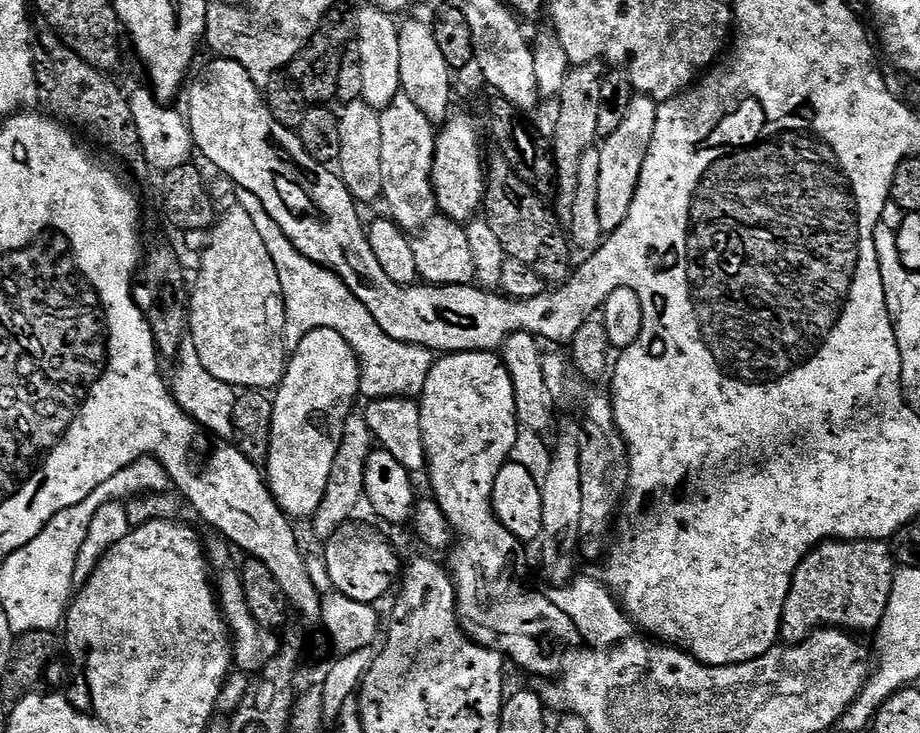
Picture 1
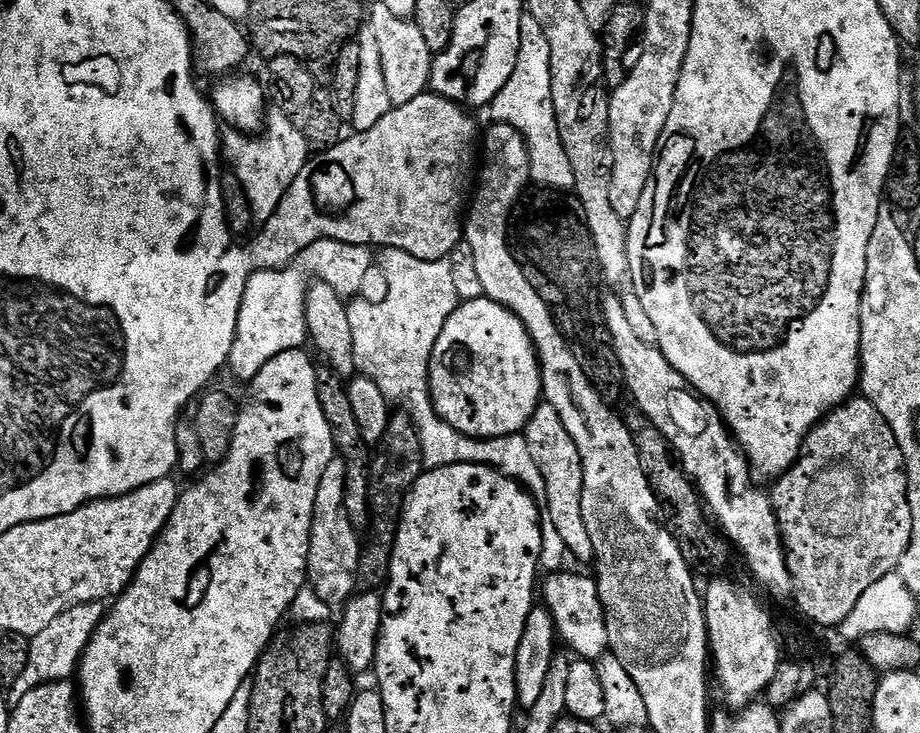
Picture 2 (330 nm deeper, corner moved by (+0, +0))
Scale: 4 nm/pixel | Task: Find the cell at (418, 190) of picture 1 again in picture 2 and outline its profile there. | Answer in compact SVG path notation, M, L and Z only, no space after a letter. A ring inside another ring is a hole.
M382 2L370 8L370 31L378 38L378 48L382 50L382 72L386 74L386 90L390 90L393 105L414 102L424 92L429 91L432 82L432 61L434 54L422 38L415 19L395 16Z

